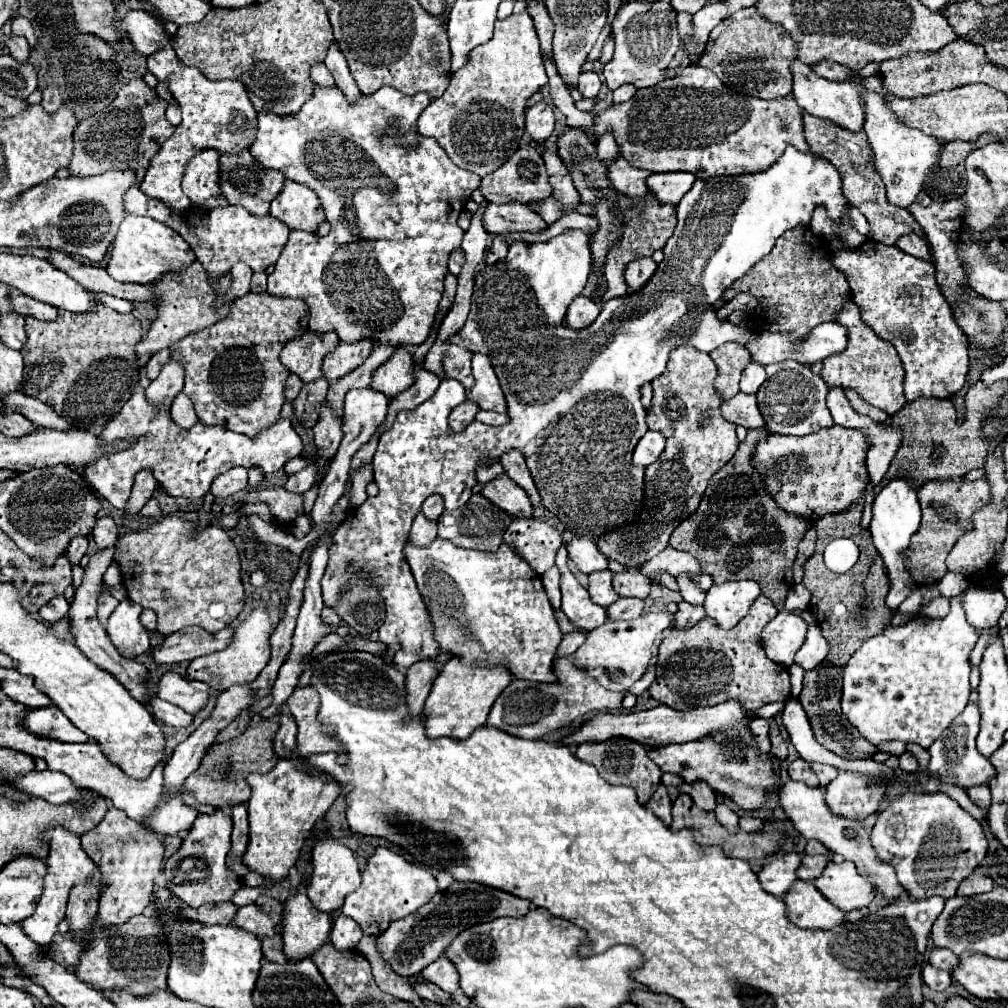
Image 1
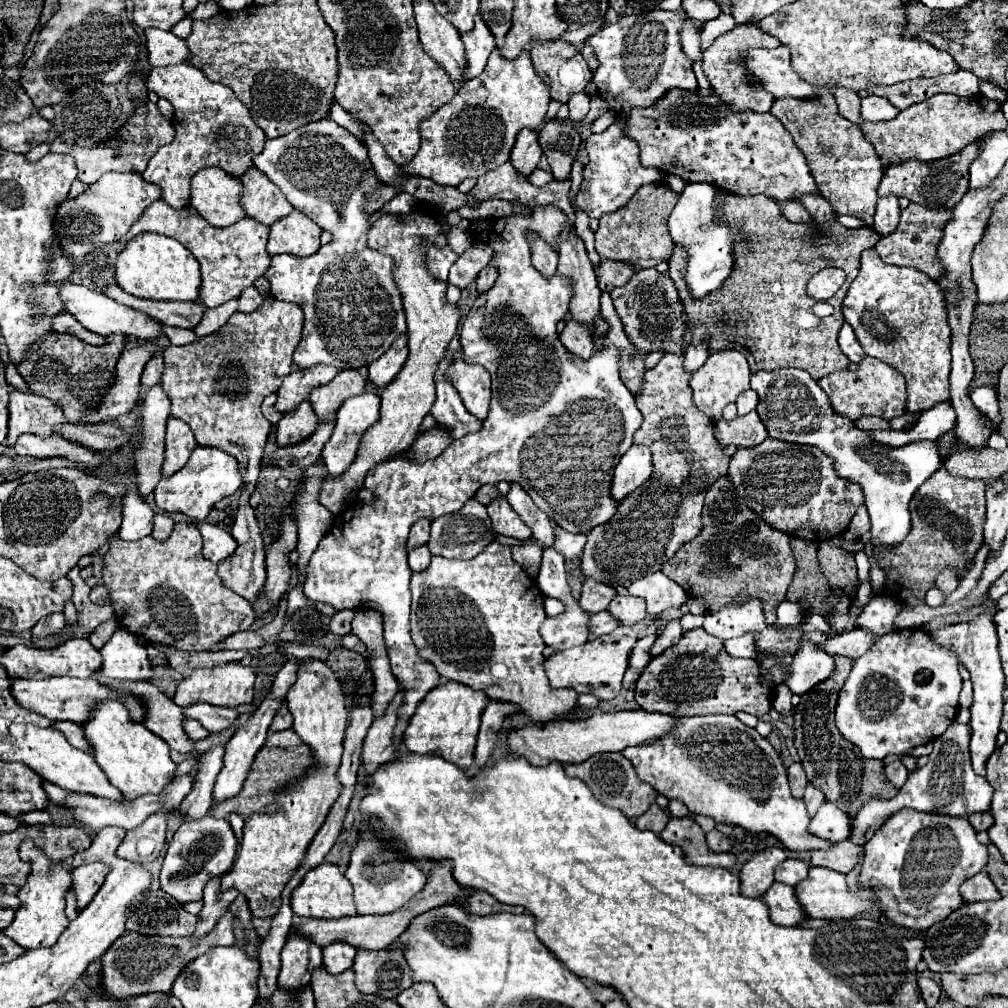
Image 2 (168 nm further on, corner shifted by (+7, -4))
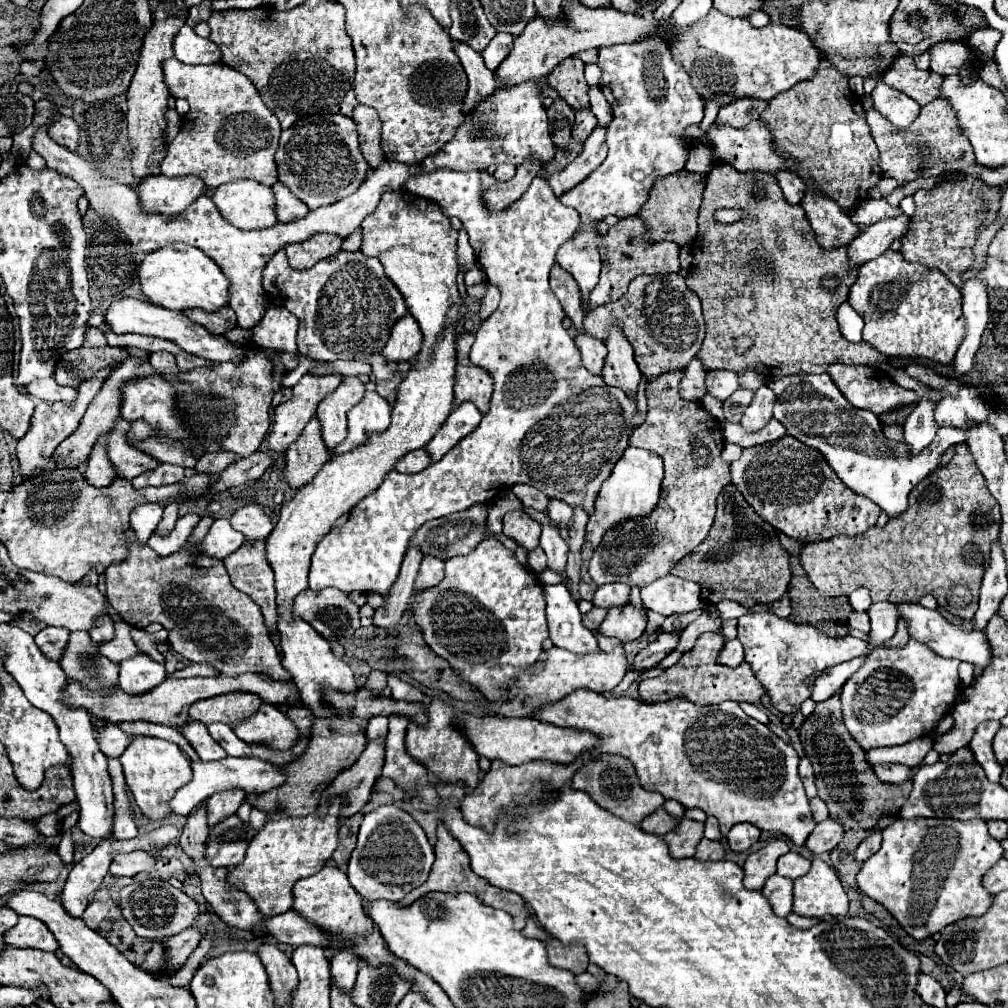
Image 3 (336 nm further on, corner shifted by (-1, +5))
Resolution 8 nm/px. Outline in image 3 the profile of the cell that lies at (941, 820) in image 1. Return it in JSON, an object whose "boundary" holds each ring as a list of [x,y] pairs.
{"boundary":[[[895,819],[887,829],[883,829],[881,849],[867,859],[857,873],[857,885],[867,897],[881,903],[899,921],[907,935],[913,939],[927,939],[959,919],[985,915],[993,905],[993,895],[983,887],[981,879],[1001,857],[1001,843],[989,835],[987,823],[981,819]]]}

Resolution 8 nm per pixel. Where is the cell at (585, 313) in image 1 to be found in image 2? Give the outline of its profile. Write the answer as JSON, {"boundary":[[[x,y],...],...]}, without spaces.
{"boundary":[[[569,318],[565,322],[565,330],[559,334],[563,346],[581,356],[581,358],[589,358],[593,354],[593,336],[589,332],[587,324],[579,324],[575,318]]]}

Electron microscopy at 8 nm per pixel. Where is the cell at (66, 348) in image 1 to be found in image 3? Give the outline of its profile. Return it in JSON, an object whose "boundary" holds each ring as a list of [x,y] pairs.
{"boundary":[[[83,345],[61,357],[61,363],[57,365],[57,371],[55,371],[55,381],[61,385],[79,387],[85,379],[93,377],[99,369],[107,367],[113,361],[121,361],[125,353],[127,351],[121,347]]]}

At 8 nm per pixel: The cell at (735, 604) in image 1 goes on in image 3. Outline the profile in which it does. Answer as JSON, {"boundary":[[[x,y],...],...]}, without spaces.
{"boundary":[[[747,613],[739,617],[737,639],[743,643],[745,661],[751,665],[755,677],[765,687],[771,705],[785,715],[785,725],[791,725],[795,711],[805,699],[811,697],[811,687],[821,673],[867,653],[867,641],[859,637],[847,635],[839,639],[829,639],[821,635],[821,631],[817,631],[815,627],[803,627],[791,623],[789,619],[777,619],[771,613]]]}

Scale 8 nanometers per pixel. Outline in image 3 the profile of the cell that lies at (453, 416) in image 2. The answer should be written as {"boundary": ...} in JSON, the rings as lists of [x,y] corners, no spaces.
{"boundary":[[[461,403],[461,407],[451,411],[447,421],[437,431],[437,435],[425,445],[431,463],[441,461],[449,449],[453,449],[465,435],[475,431],[481,423],[481,417],[483,415],[477,411],[477,407],[473,407],[473,403]]]}

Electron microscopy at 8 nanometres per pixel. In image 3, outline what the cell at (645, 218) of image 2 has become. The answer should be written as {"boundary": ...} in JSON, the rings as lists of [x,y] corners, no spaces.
{"boundary":[[[685,169],[667,175],[665,179],[659,179],[653,189],[653,195],[645,203],[645,209],[641,209],[641,213],[637,215],[645,223],[649,223],[649,237],[655,241],[669,239],[679,243],[681,247],[691,245],[697,235],[697,213],[701,207],[705,183],[707,183],[707,175],[697,175]]]}

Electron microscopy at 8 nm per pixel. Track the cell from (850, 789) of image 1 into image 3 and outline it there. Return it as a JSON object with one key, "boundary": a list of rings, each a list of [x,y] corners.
{"boundary":[[[829,817],[829,819],[821,821],[821,823],[815,827],[815,831],[807,837],[805,847],[807,847],[811,853],[821,855],[821,853],[825,853],[825,851],[833,851],[833,849],[839,845],[841,839],[843,839],[841,825]]]}

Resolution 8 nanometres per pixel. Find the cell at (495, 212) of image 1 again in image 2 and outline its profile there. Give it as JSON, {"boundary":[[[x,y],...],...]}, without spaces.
{"boundary":[[[535,232],[529,234],[529,244],[533,248],[531,250],[533,266],[541,270],[543,276],[553,276],[557,270],[557,252],[545,240],[541,240],[541,236],[537,236]]]}

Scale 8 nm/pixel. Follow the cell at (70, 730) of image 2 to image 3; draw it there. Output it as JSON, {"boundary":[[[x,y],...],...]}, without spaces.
{"boundary":[[[109,723],[105,729],[101,729],[99,737],[97,737],[97,743],[107,757],[121,757],[123,751],[129,747],[129,741],[131,741],[131,735],[121,731],[113,723]]]}

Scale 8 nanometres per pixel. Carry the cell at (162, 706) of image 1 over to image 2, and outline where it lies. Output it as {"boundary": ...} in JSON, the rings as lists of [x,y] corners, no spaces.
{"boundary":[[[185,720],[183,722],[183,728],[185,728],[185,734],[191,738],[191,740],[199,740],[199,738],[205,738],[209,732],[205,728],[201,728],[201,724],[197,724],[195,720]]]}

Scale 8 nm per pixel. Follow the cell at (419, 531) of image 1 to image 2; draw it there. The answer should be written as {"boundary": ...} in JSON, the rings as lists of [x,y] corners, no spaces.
{"boundary":[[[421,544],[421,546],[415,546],[413,550],[409,550],[409,566],[411,566],[411,570],[427,568],[429,560],[431,560],[431,552],[429,552],[427,544]]]}

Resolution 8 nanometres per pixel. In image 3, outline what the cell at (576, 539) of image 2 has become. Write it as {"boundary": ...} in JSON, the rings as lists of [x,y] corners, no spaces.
{"boundary":[[[551,499],[549,507],[547,507],[547,515],[553,523],[557,523],[561,527],[567,527],[569,521],[571,521],[571,515],[573,515],[573,507],[569,507],[561,499]]]}

